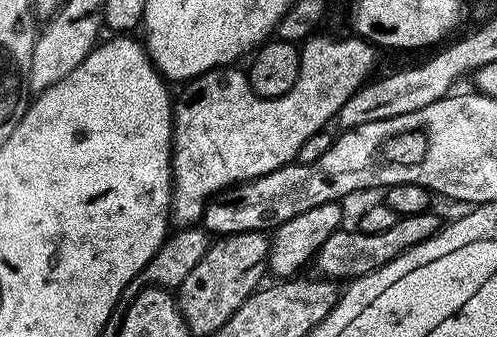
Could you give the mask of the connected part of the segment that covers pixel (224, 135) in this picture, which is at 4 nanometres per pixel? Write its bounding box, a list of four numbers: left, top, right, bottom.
[171,35,379,227]

